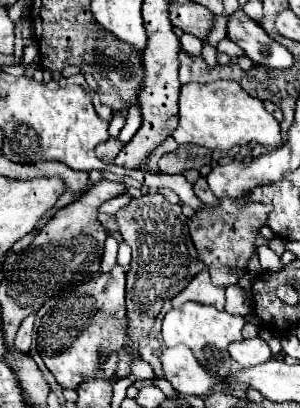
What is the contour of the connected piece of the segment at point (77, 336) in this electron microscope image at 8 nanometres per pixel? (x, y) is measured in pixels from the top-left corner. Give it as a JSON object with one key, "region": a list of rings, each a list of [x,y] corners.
{"region":[[[115,264],[115,268],[109,274],[99,274],[97,278],[91,278],[85,284],[79,284],[51,300],[47,300],[37,316],[37,352],[43,358],[49,372],[55,376],[55,380],[63,388],[77,388],[85,378],[107,378],[115,372],[117,352],[121,350],[121,344],[125,340],[125,270],[121,264]]]}

